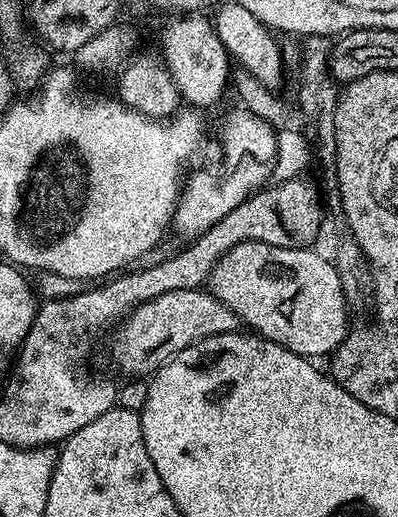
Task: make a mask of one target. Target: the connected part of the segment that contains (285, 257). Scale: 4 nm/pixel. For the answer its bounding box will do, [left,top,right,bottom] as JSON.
[208,241,351,358]

